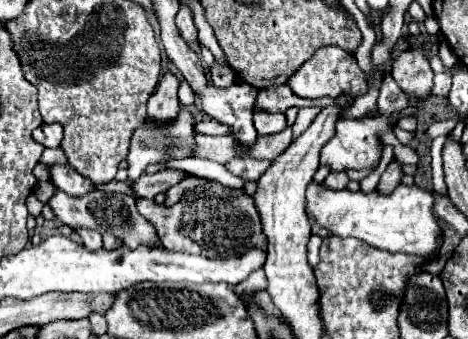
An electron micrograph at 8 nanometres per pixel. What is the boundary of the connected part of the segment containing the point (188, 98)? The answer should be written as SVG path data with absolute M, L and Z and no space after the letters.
M182 82L182 84L180 84L180 88L178 88L178 100L180 100L182 106L192 106L192 104L194 104L196 96L194 96L192 88L188 86L188 82Z

